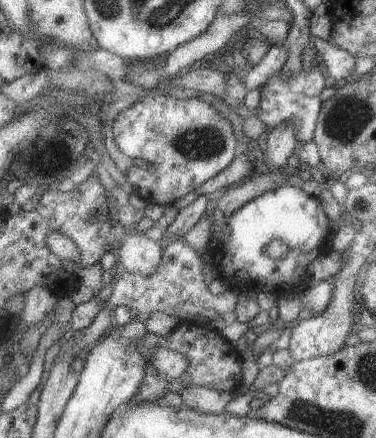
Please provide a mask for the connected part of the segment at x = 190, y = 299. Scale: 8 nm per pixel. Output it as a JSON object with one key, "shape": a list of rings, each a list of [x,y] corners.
{"shape":[[[175,240],[162,250],[159,266],[151,276],[125,272],[119,279],[114,279],[115,290],[109,298],[107,310],[115,310],[121,304],[128,309],[142,312],[161,311],[165,314],[176,316],[181,320],[182,316],[199,316],[203,310],[211,308],[216,314],[224,312],[235,312],[237,295],[231,293],[229,296],[213,296],[203,280],[203,261],[201,256],[184,240]]]}

